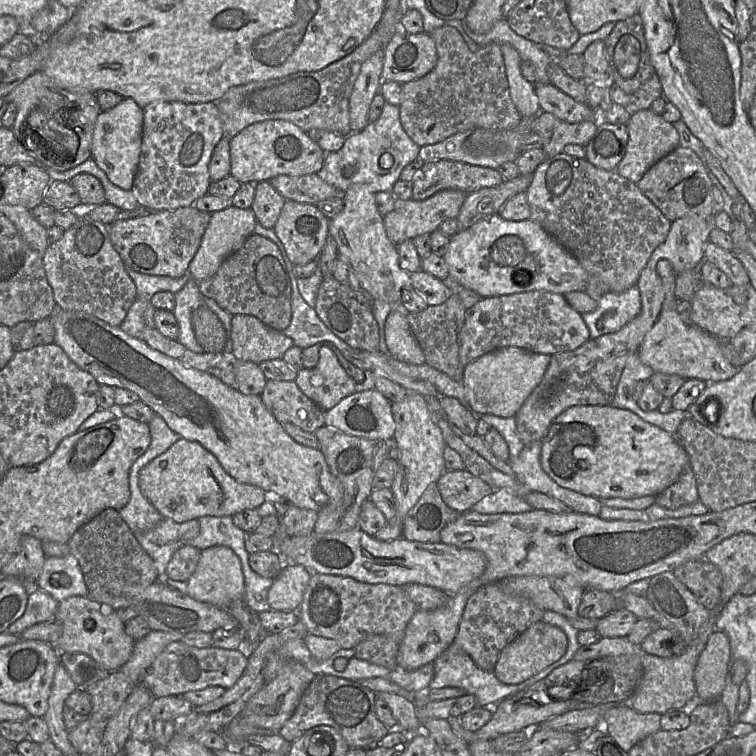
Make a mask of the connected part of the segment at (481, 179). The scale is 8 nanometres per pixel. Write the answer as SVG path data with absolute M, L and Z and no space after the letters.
M452 160L426 162L412 181L412 200L423 201L445 189L466 193L504 182L497 169Z

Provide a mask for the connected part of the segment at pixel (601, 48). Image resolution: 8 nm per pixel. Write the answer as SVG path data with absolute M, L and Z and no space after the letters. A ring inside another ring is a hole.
M597 40L591 43L583 53L584 56L584 77L585 85L597 85L609 88L613 85L614 79L608 64L605 42Z

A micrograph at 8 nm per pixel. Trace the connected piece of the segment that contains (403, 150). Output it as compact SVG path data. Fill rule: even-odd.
M385 102L377 120L369 122L363 130L348 135L338 151L326 153L323 166L317 175L341 193L353 184L367 185L374 193L391 192L394 184L400 180L402 170L418 160L420 148L403 129L399 106ZM384 153L393 156L394 164L390 169L382 169L379 165L379 158Z

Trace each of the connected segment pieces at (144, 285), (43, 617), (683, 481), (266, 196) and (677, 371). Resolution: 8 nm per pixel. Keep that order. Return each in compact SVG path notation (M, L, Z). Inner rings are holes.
M126 265L125 269L136 285L138 296L141 298L149 299L149 301L150 298L157 292L178 292L191 278L189 274L179 278L148 275L139 273Z
M36 590L29 595L24 614L11 624L5 633L20 636L26 629L55 617L58 605L48 593Z
M689 464L684 468L675 483L655 496L655 504L668 509L690 505L697 500L699 498L695 475Z
M269 181L255 185L255 196L251 210L257 221L266 229L273 229L286 199L281 196Z
M666 259L659 260L656 270L662 280L665 299L658 319L637 351L641 362L654 372L678 375L684 379L695 378L706 383L732 378L739 368L734 367L724 356L720 339L690 324L686 316L680 316L674 309L676 274L671 262Z

